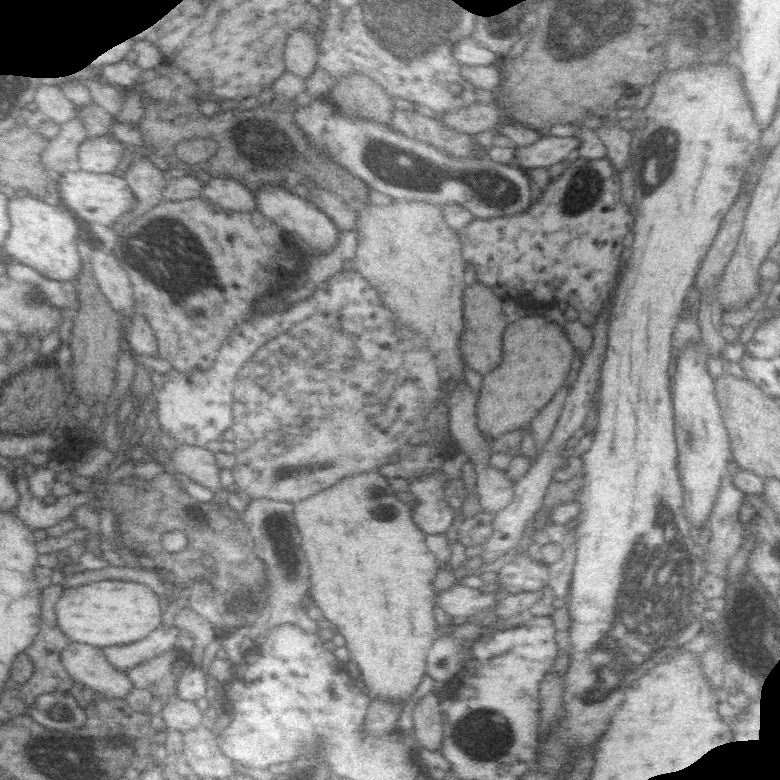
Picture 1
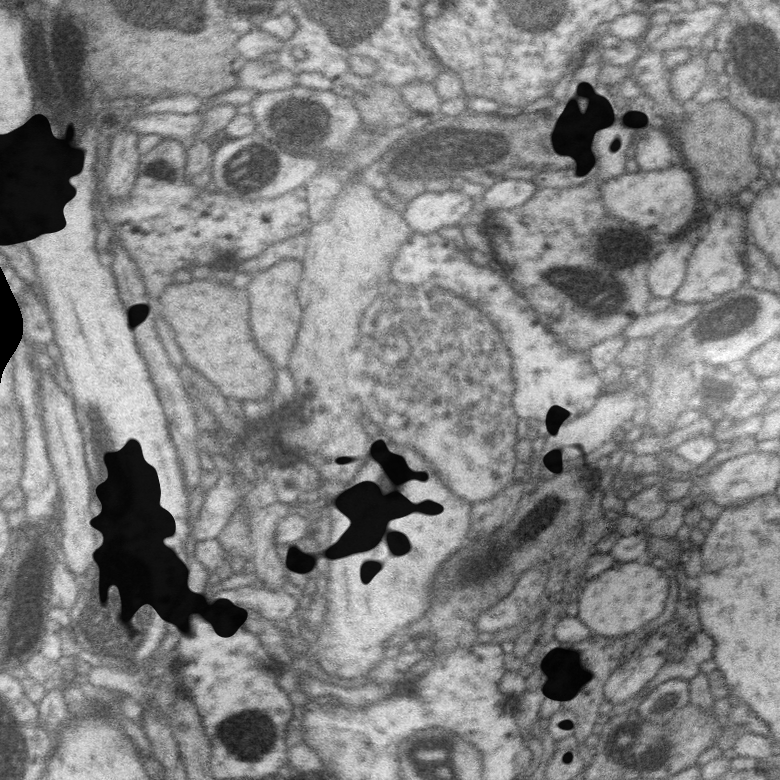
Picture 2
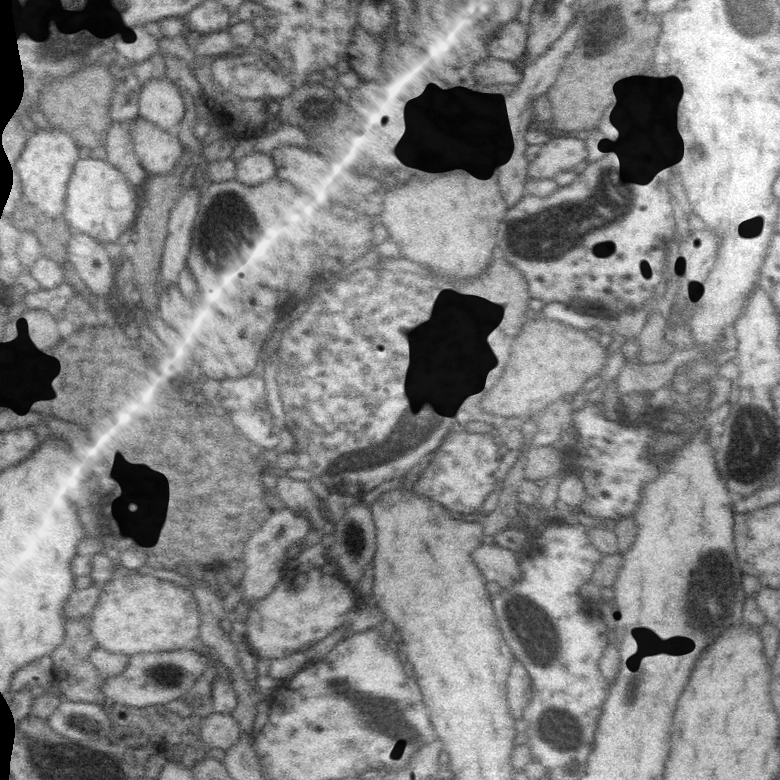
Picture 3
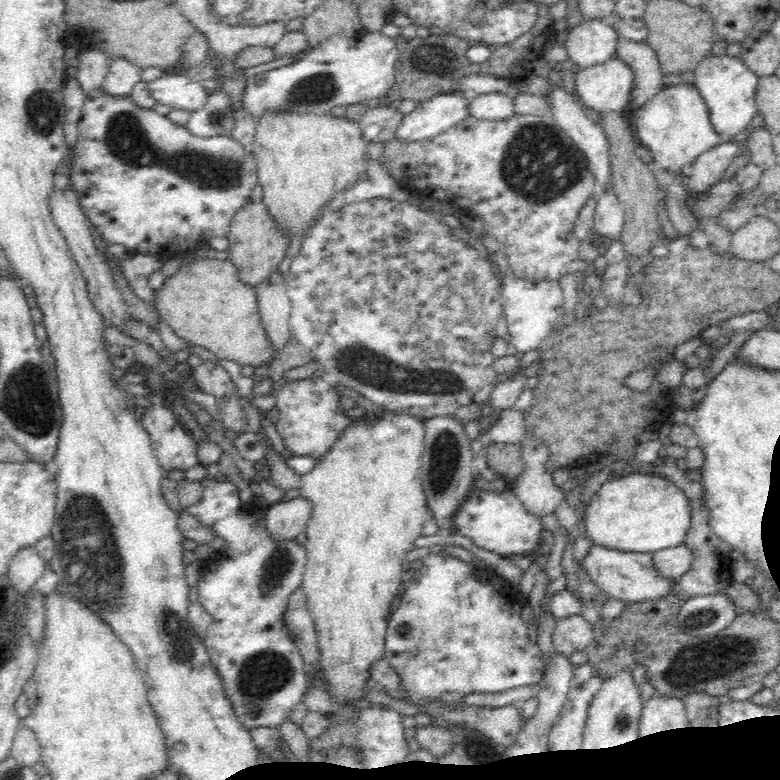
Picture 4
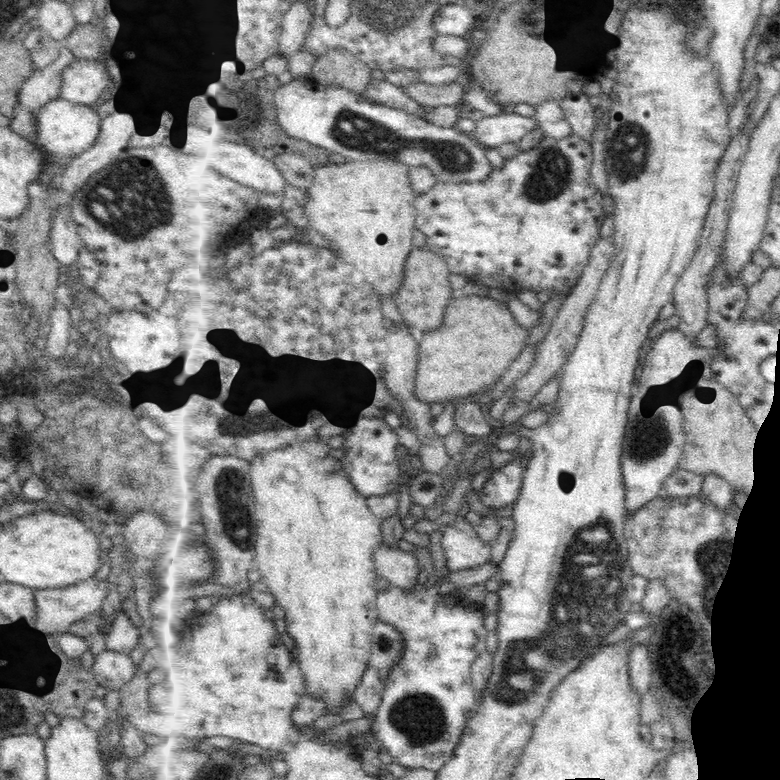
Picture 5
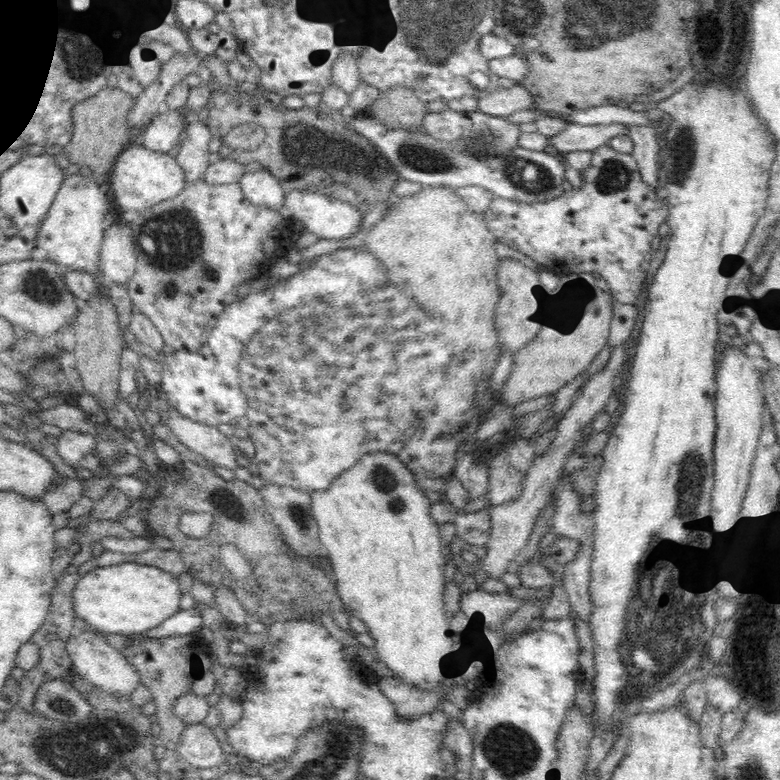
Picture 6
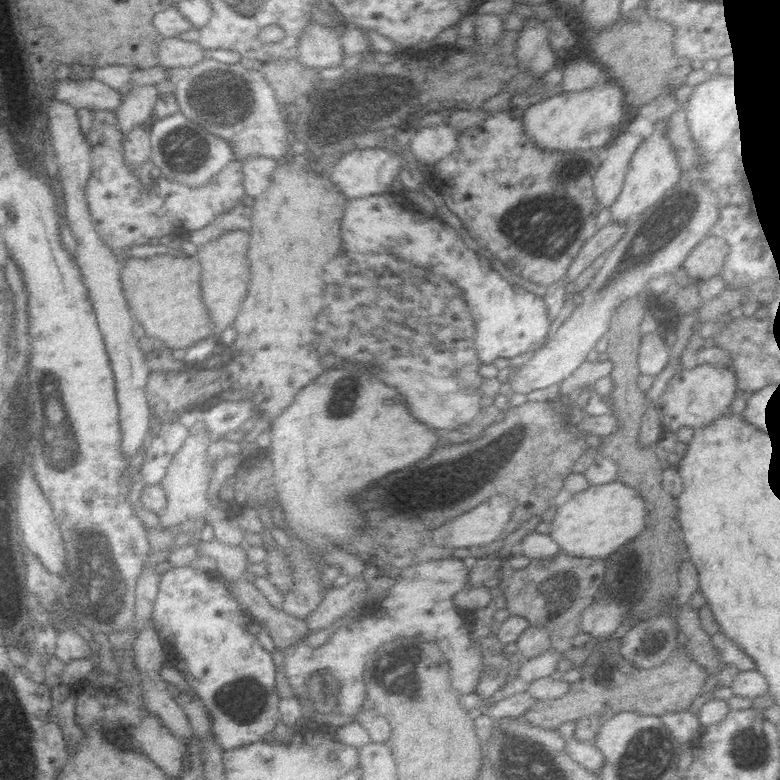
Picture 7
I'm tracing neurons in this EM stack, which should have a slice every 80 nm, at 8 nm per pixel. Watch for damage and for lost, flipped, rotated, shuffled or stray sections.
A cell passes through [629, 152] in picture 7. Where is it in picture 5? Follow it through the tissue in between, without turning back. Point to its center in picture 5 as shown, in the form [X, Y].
[66, 244]

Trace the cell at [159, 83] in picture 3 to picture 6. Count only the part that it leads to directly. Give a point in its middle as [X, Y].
[162, 132]

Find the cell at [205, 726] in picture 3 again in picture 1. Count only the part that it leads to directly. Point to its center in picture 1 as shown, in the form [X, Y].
[180, 714]

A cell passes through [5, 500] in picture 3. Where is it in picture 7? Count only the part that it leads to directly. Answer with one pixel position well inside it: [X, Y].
[741, 515]

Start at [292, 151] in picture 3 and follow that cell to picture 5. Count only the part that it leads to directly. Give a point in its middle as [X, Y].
[237, 162]

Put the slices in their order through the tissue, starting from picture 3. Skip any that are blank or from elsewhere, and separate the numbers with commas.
3, 4, 5, 1, 6, 2, 7

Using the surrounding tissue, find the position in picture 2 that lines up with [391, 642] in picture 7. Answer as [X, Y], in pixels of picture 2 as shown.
[426, 725]

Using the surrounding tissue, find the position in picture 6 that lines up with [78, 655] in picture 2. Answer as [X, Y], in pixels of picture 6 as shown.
[688, 678]

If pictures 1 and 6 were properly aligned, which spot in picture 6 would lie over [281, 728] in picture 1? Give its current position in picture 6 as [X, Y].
[292, 723]

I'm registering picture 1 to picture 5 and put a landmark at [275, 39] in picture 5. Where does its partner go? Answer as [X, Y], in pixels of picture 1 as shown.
[281, 54]

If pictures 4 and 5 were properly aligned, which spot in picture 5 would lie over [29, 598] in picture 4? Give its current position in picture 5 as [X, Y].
[651, 632]

